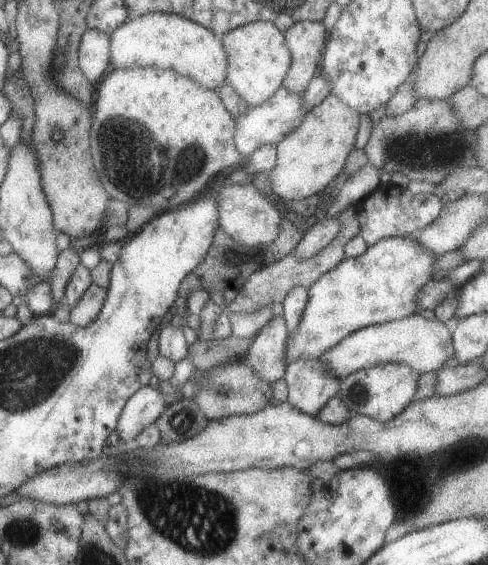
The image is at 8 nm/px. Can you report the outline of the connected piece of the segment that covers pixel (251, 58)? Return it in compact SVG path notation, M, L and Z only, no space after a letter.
M254 21L233 28L220 36L227 56L226 80L248 106L266 102L278 87L291 65L291 54L284 35L270 21Z

